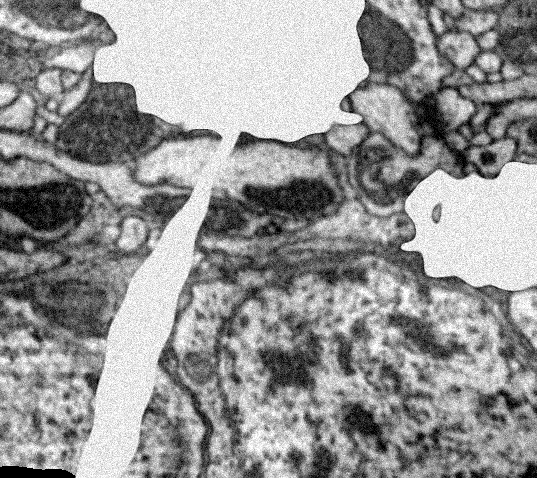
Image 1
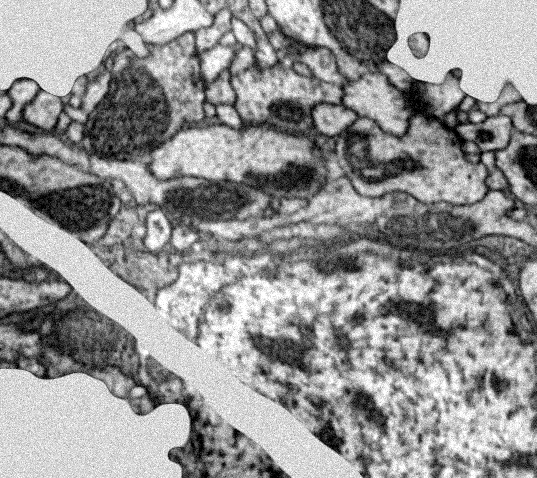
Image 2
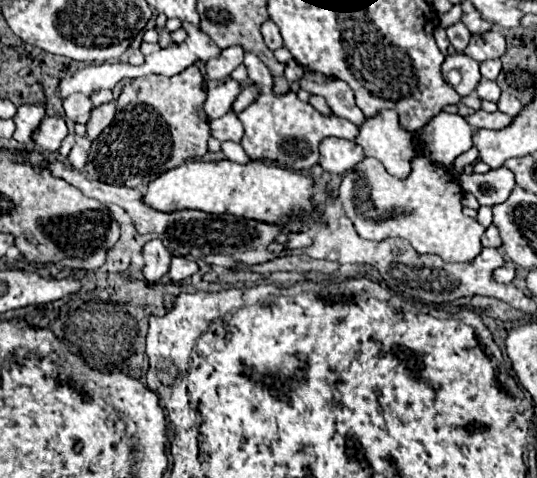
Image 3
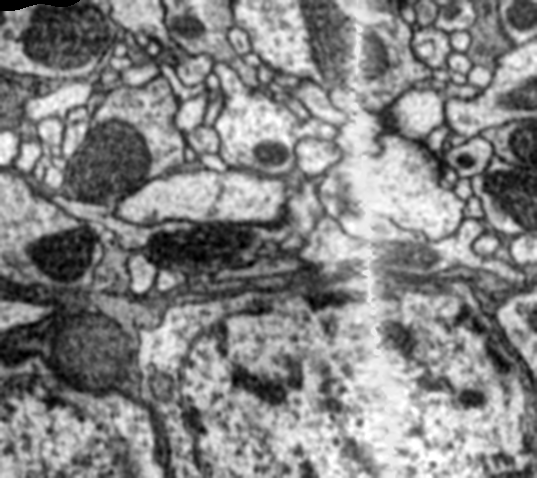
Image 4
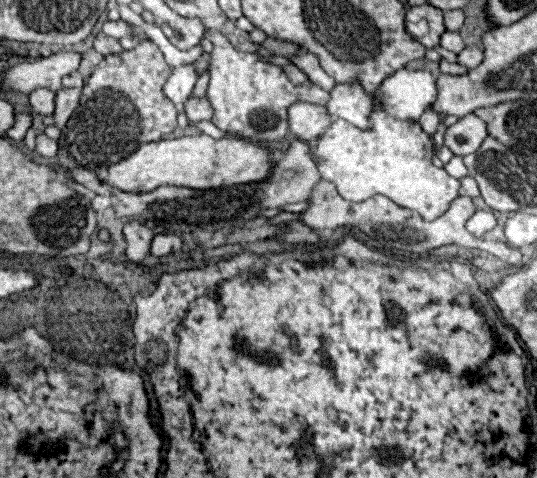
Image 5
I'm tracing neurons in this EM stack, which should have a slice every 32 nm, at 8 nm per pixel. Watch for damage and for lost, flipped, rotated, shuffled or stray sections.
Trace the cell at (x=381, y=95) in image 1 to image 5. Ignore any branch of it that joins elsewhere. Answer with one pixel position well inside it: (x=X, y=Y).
(x=350, y=102)

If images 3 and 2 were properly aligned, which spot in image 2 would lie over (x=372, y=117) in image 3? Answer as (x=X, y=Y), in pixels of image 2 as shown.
(x=358, y=81)

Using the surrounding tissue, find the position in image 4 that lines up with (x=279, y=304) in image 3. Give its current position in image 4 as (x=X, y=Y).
(x=267, y=309)

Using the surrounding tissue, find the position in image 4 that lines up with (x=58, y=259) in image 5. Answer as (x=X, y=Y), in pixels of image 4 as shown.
(x=63, y=292)

